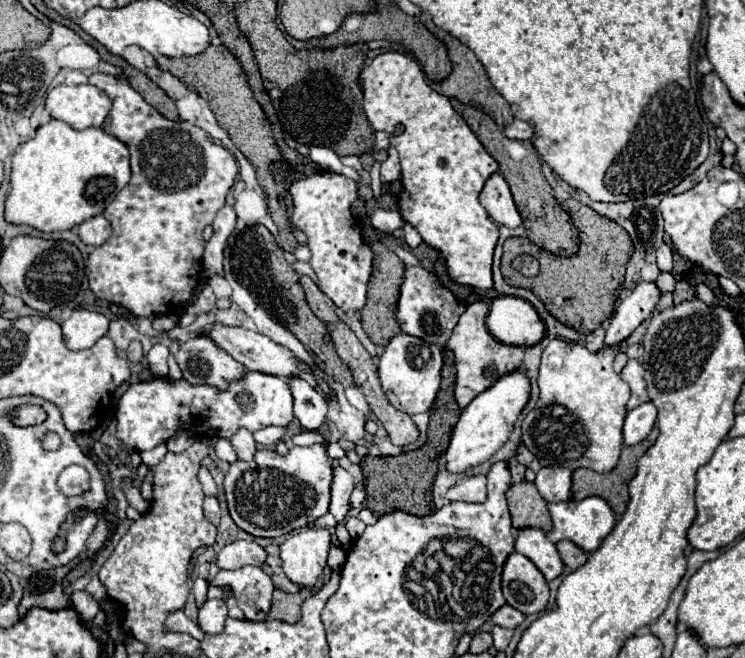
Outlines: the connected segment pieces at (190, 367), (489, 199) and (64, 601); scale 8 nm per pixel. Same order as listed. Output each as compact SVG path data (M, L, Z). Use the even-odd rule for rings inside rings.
M204 336L184 342L176 352L176 362L188 382L212 384L222 390L230 380L236 380L246 372L240 362L236 362L230 354L224 354L224 350Z
M498 172L486 180L480 192L480 204L486 208L488 216L498 224L504 224L508 228L516 228L522 224L522 218L514 206L510 188L504 176Z
M66 566L54 568L54 570L46 570L40 574L34 574L24 590L24 596L20 600L18 612L24 618L24 614L38 606L38 608L46 608L46 610L62 610L70 606L70 598L64 594L62 590L62 580L70 570L66 570Z

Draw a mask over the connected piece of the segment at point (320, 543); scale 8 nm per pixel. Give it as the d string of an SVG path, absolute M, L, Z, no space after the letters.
M304 528L280 544L282 570L298 586L312 588L328 558L332 534L326 528Z

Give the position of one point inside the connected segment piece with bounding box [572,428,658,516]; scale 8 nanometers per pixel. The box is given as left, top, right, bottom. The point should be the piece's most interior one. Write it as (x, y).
(613, 487)

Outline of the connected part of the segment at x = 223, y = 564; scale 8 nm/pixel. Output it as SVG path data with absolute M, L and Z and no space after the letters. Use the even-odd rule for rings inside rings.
M236 540L232 544L226 544L216 554L216 566L224 570L236 570L246 564L262 566L262 562L264 562L264 548L248 540Z

